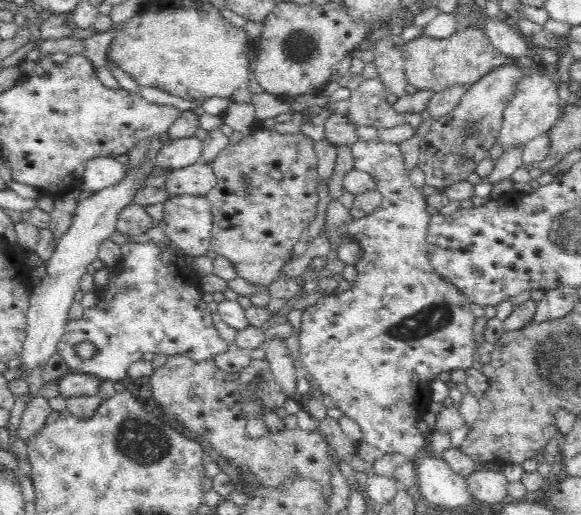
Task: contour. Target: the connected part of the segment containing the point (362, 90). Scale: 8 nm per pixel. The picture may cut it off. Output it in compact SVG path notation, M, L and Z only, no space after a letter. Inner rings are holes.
M378 78L362 80L348 98L350 119L358 125L391 127L404 121L402 114L387 102L388 90Z

